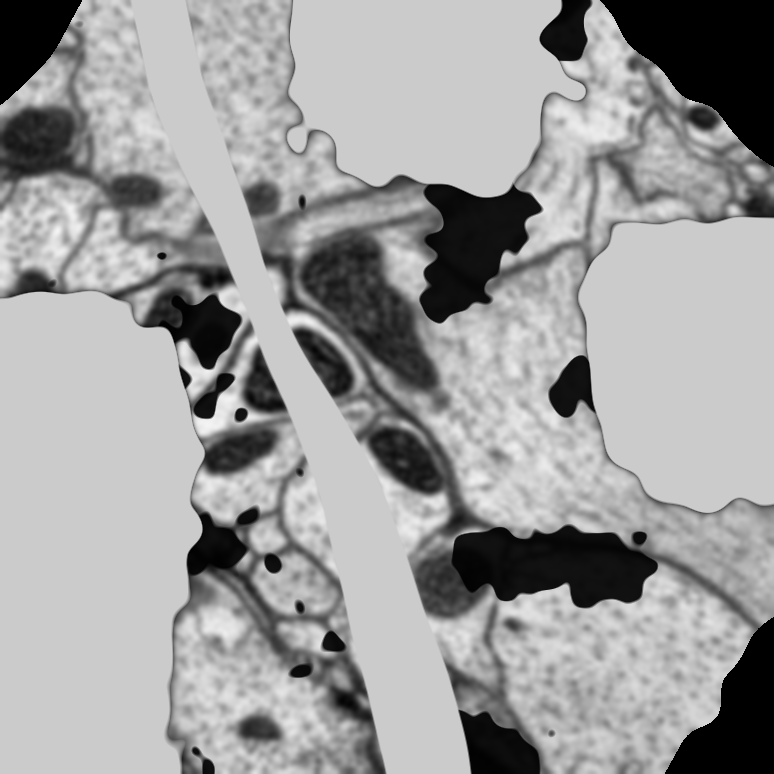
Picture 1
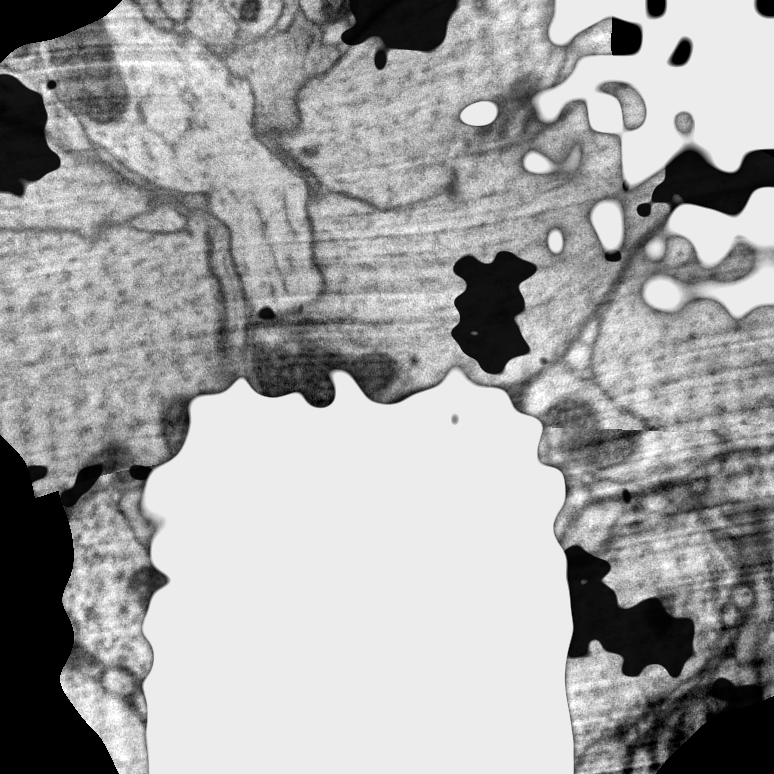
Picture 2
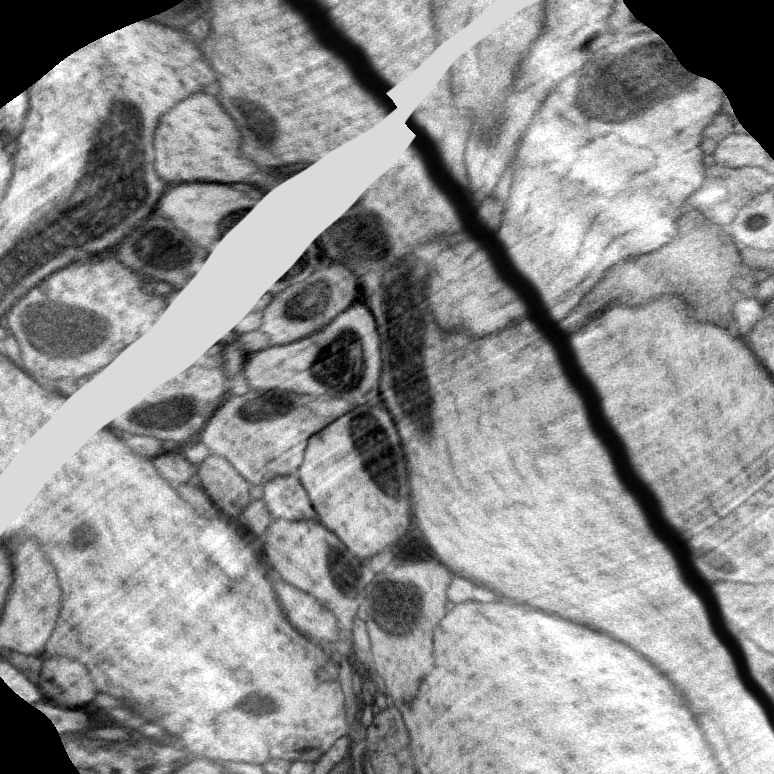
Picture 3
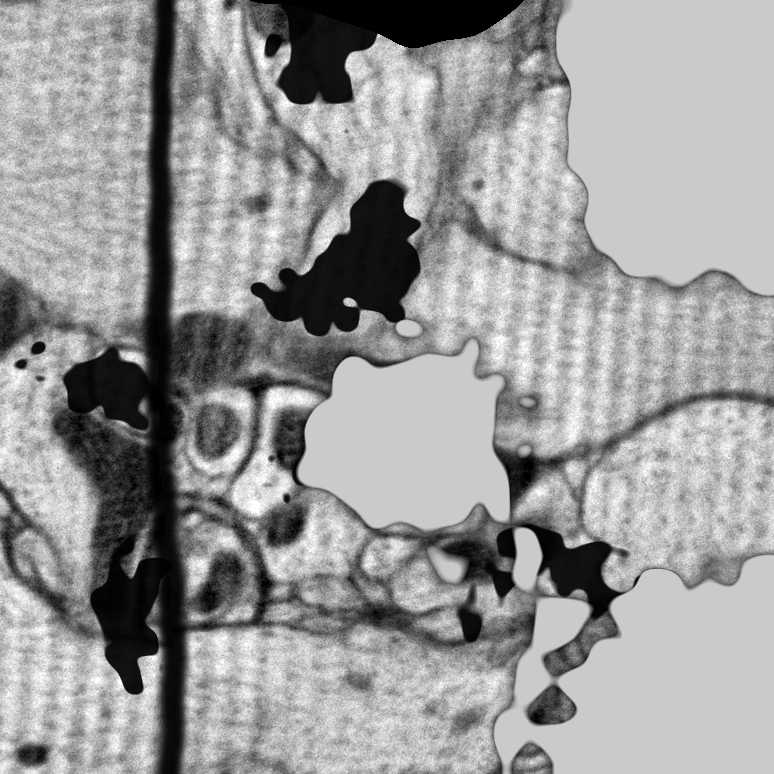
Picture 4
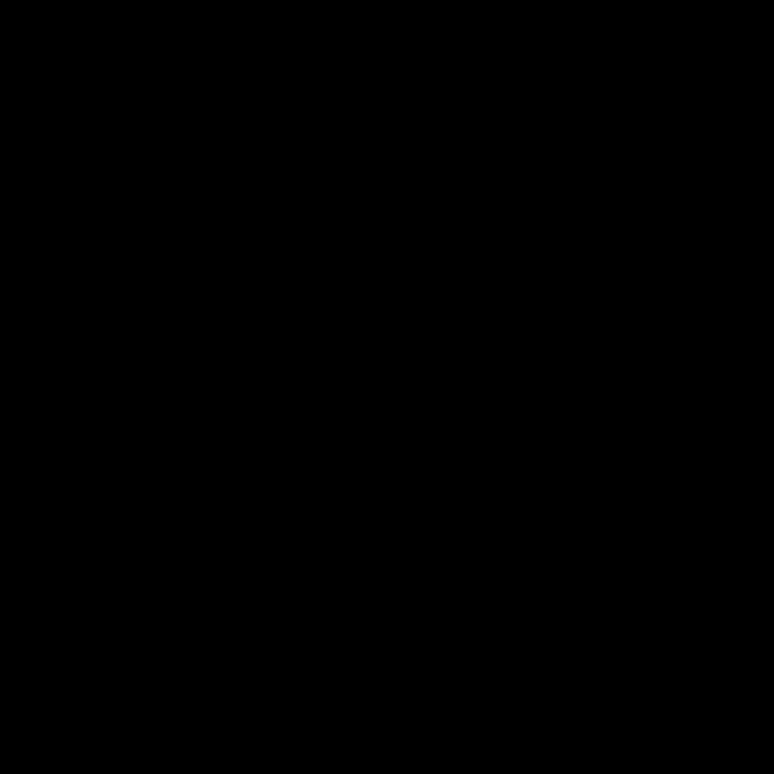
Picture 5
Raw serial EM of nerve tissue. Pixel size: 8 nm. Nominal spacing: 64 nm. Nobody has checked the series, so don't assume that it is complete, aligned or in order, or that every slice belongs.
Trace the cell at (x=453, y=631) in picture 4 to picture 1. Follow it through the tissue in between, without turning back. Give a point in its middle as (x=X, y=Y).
(x=313, y=636)

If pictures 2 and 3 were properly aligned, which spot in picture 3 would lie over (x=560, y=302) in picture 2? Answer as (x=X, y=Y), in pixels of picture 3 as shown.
(x=510, y=561)

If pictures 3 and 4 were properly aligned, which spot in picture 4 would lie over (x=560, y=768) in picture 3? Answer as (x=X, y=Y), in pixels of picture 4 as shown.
(x=755, y=523)

